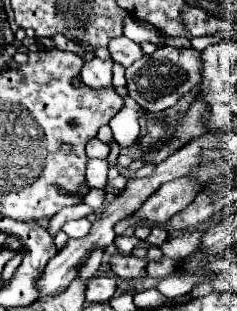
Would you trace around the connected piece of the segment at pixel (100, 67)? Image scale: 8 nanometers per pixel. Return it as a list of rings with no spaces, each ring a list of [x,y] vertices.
[[[97,57],[87,61],[81,69],[81,81],[83,85],[91,89],[109,87],[111,85],[111,61],[101,61]]]

